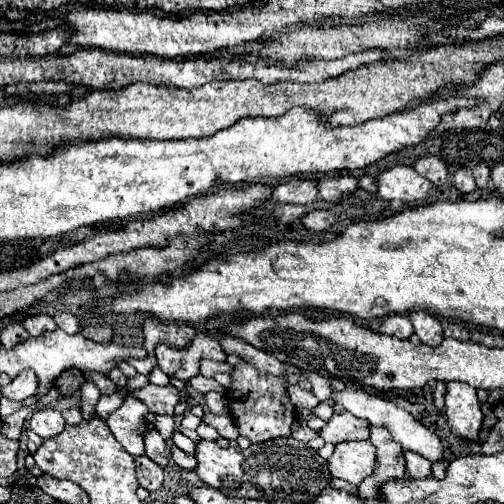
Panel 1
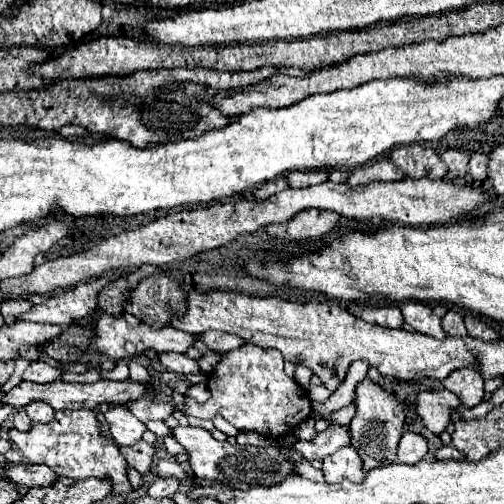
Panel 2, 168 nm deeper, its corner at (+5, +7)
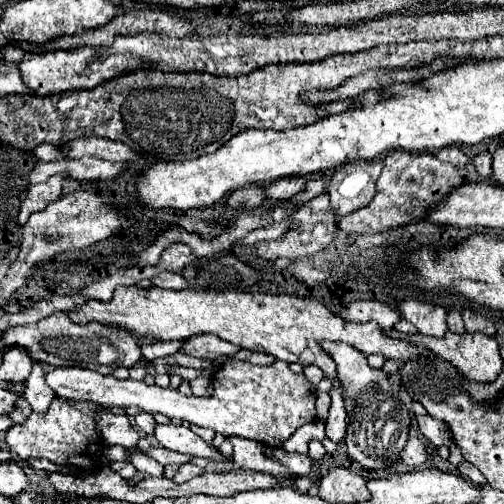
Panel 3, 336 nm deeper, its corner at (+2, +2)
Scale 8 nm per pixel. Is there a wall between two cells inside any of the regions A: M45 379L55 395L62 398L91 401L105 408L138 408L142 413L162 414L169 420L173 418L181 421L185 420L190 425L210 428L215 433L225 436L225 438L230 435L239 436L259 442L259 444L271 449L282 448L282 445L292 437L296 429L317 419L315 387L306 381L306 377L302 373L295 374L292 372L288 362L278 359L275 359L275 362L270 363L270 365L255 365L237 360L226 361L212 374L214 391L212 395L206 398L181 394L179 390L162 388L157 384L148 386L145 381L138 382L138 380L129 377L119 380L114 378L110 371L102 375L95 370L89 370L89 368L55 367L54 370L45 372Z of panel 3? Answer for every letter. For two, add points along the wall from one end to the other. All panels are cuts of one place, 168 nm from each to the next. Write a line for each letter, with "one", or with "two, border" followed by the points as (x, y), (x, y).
A: one

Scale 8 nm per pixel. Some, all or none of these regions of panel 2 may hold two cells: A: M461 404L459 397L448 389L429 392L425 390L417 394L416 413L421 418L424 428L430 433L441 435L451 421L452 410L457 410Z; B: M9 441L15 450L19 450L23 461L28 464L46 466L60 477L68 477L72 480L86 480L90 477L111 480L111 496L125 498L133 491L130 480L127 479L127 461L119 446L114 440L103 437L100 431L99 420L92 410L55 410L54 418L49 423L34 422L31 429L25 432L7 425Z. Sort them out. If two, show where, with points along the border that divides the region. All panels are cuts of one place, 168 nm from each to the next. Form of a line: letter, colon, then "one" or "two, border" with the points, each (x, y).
A: one
B: one

